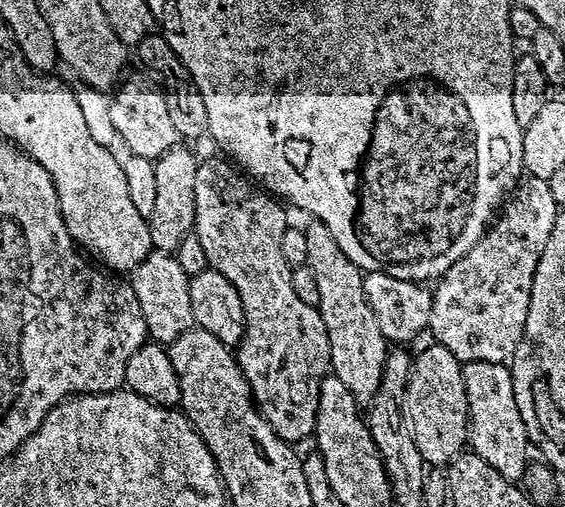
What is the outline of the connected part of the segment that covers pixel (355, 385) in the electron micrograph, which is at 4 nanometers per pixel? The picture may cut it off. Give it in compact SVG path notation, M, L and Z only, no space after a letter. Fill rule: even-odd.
M311 220L306 231L308 240L308 260L317 291L320 292L317 304L320 316L324 320L324 328L328 332L330 345L330 370L352 392L359 404L369 403L380 388L380 380L384 372L388 343L380 332L380 324L376 324L376 316L364 296L362 283L363 270L344 252L340 252L340 244L332 240L328 228L317 220Z

